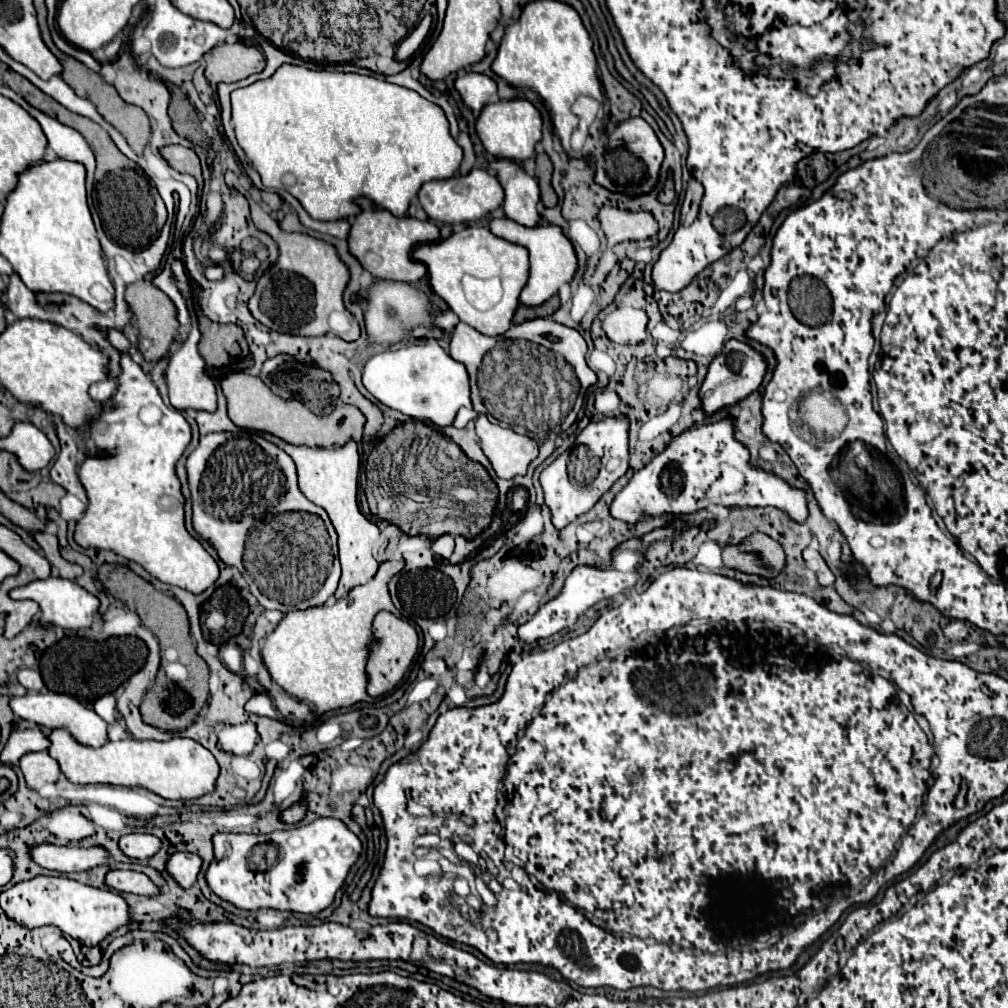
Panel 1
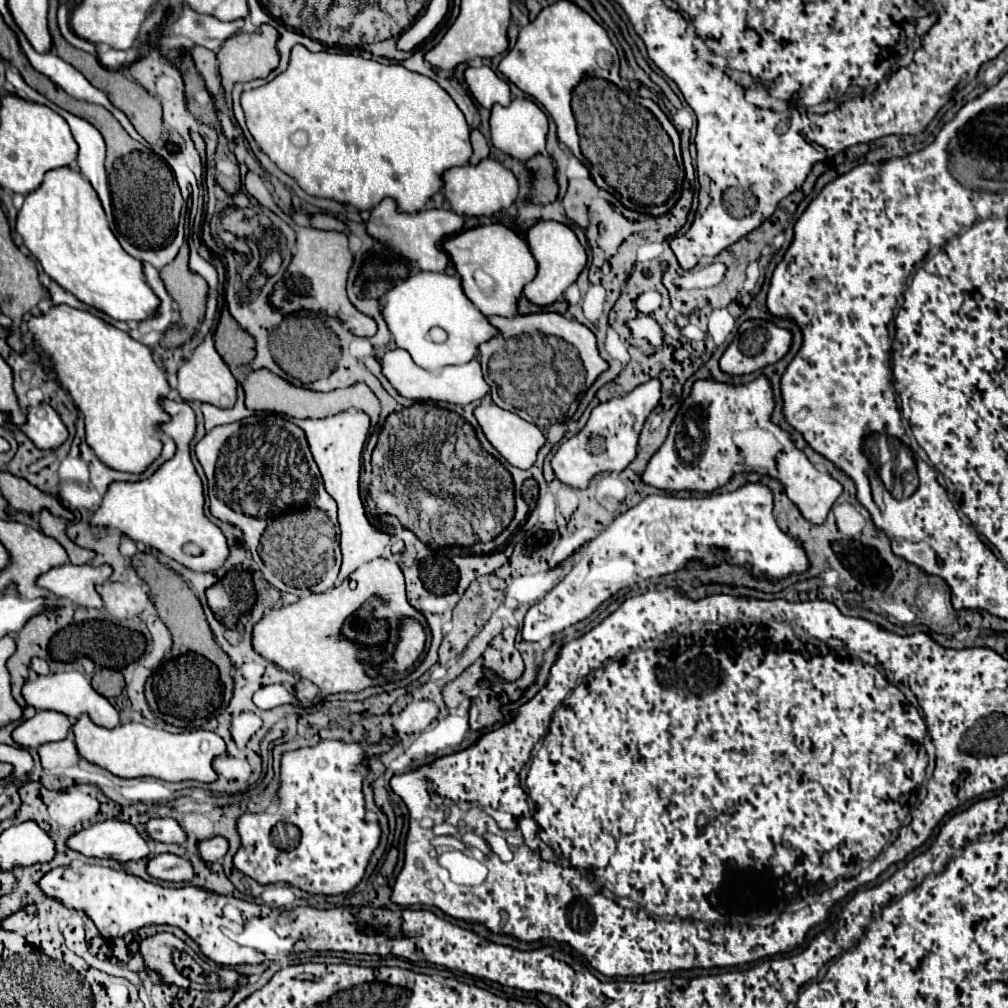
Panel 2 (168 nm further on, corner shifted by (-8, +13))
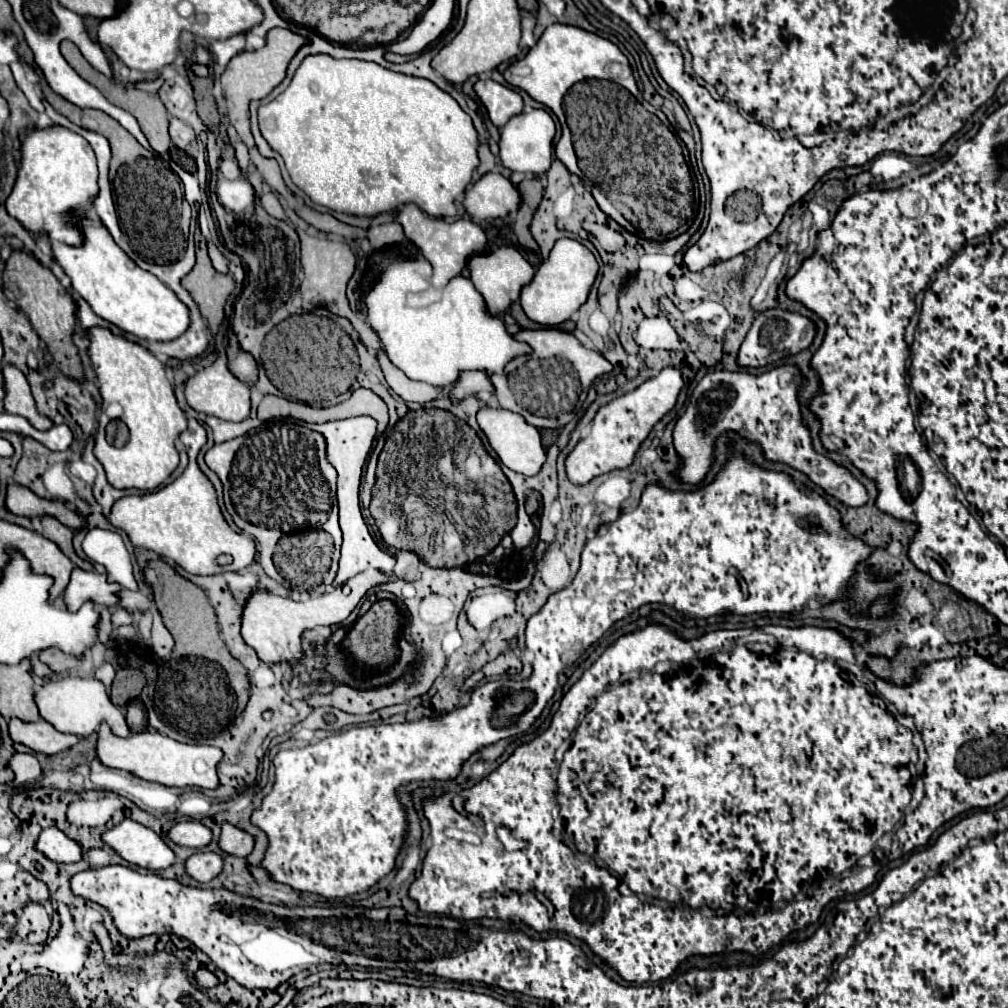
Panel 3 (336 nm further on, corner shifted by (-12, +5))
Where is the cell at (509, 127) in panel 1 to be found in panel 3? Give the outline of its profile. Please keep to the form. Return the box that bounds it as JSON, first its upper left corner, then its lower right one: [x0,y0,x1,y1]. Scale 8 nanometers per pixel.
[499,110,555,178]

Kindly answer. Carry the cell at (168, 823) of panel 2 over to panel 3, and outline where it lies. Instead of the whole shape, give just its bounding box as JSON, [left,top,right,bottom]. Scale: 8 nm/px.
[169,822,213,848]

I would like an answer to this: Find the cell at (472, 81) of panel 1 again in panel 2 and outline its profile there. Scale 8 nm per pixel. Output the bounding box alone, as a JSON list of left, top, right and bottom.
[465,66,511,108]

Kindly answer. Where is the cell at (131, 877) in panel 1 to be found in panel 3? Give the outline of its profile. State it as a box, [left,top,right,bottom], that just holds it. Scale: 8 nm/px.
[185,852,223,882]

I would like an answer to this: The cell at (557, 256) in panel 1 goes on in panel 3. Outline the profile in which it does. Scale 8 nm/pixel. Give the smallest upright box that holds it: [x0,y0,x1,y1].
[521,238,599,326]

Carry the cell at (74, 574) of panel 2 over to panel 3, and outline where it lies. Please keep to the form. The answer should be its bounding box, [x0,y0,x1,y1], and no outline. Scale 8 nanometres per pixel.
[63,568,121,610]

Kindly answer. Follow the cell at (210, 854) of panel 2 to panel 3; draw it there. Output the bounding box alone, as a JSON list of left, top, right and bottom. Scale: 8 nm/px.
[219,822,255,856]

